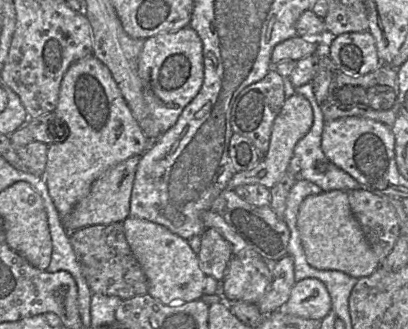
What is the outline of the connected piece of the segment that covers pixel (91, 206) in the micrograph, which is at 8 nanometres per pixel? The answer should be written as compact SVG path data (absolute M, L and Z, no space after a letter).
M140 155L132 156L108 169L91 186L89 193L75 205L70 213L62 217L67 232L75 232L95 225L123 223L130 217L130 202L136 170L141 159Z

